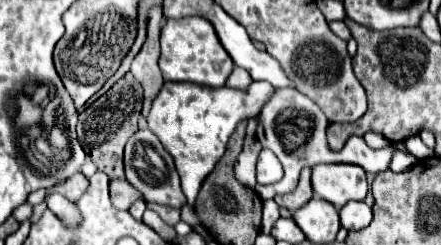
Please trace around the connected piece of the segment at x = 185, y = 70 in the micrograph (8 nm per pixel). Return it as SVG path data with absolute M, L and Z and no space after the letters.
M187 17L187 19L169 19L161 27L159 67L165 81L191 81L191 83L217 89L225 85L235 63L231 63L231 57L227 55L227 51L219 47L219 39L215 39L215 31L211 31L205 19Z

